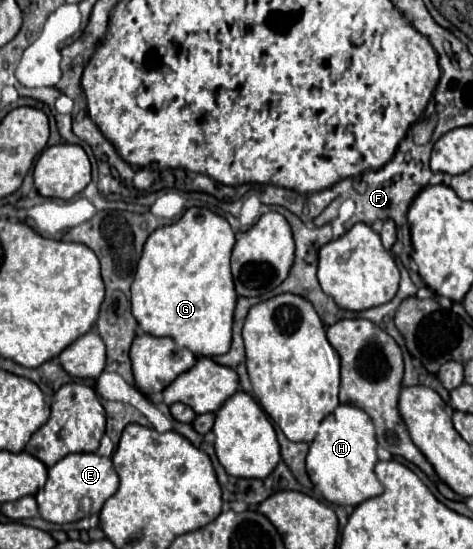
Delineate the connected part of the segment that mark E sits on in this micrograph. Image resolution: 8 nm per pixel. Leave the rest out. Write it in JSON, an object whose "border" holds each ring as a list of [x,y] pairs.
{"border":[[[72,453],[60,459],[54,467],[48,469],[48,481],[44,489],[36,495],[38,509],[42,519],[52,523],[70,523],[78,519],[80,513],[80,501],[88,497],[92,501],[90,513],[98,513],[108,497],[116,493],[120,485],[118,473],[114,471],[112,459],[102,457],[98,453]]]}

